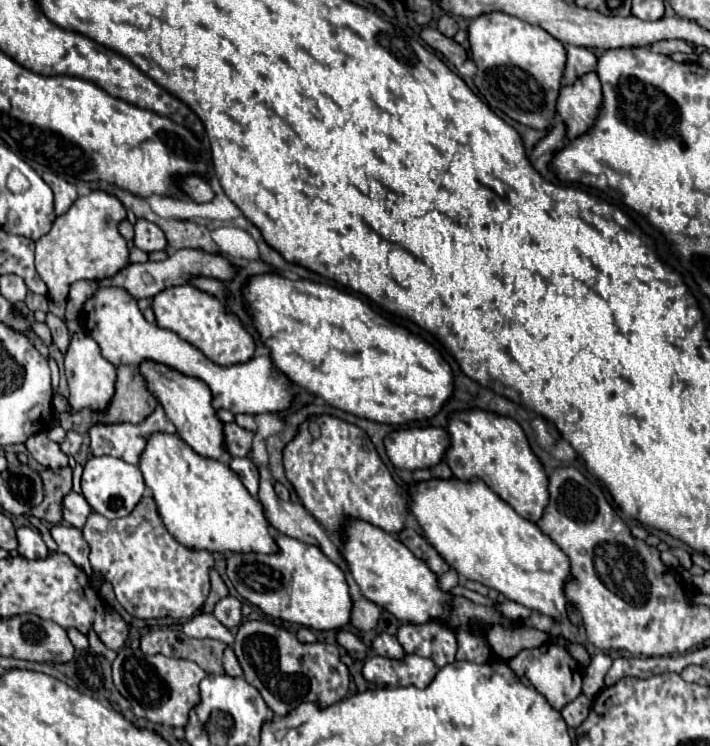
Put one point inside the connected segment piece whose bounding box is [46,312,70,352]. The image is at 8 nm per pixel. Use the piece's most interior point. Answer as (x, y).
(60, 335)

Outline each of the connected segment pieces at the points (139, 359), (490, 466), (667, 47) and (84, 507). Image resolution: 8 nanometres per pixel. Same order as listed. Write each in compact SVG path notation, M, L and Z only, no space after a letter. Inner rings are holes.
M102 286L94 292L94 296L90 296L84 306L82 306L82 318L84 318L84 328L86 332L96 340L96 344L100 346L102 350L102 356L112 362L114 366L120 366L120 364L142 364L146 360L150 362L158 362L158 364L164 364L184 376L192 376L192 378L198 378L202 382L208 384L210 392L212 392L212 404L216 408L226 408L230 410L232 414L264 414L264 412L284 412L284 410L290 410L292 408L292 402L294 402L294 390L292 390L292 382L274 366L272 358L270 356L258 356L258 358L252 358L250 362L244 362L244 364L234 364L234 366L220 366L220 364L214 364L212 360L208 360L198 348L194 348L192 344L184 342L176 332L172 330L164 330L156 324L150 324L140 308L138 308L138 302L134 296L130 296L124 288L118 288L118 286Z
M470 410L454 414L448 424L450 448L446 454L446 464L458 480L478 478L486 482L504 502L508 502L522 518L530 522L540 522L550 494L548 494L548 474L542 462L532 452L522 426L506 416L498 416L484 410Z
M668 40L668 42L656 42L650 46L652 52L662 52L662 54L672 54L672 52L684 52L684 54L692 54L694 48L682 40Z
M76 492L68 494L68 498L64 498L62 508L64 508L64 520L76 528L84 528L88 516L92 514L92 508L86 502L86 498Z

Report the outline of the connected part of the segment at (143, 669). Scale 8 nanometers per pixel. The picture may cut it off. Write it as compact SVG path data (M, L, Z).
M124 648L112 662L112 676L114 686L130 702L138 718L168 726L186 726L190 710L200 702L200 682L208 674L190 660L176 660L162 654L148 656L142 650Z

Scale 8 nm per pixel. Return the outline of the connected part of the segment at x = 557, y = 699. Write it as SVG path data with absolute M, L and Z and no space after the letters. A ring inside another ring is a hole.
M546 642L536 650L526 650L526 652L518 654L518 658L512 660L512 670L516 670L518 676L526 676L532 682L532 686L536 690L540 690L540 694L544 694L548 698L548 704L556 710L562 710L576 696L582 694L582 672L580 672L580 668L572 662L570 654L554 642Z

